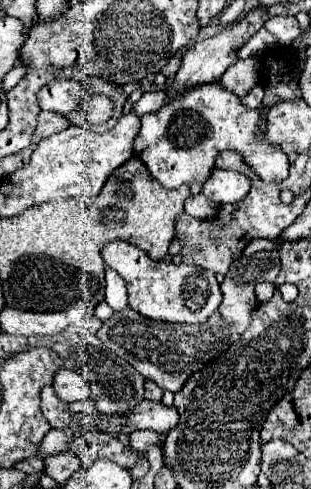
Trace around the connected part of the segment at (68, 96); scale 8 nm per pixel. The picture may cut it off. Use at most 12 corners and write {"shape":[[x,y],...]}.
{"shape":[[52,80],[38,90],[40,110],[70,114],[82,84]]}

